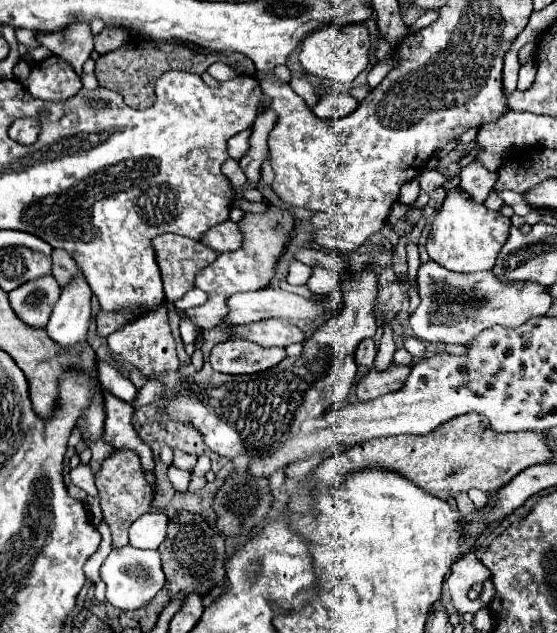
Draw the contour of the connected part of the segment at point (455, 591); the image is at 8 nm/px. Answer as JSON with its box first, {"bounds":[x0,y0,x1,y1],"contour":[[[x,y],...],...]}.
{"bounds":[448,552,490,614],"contour":[[[474,552],[466,554],[450,572],[448,576],[448,588],[450,588],[450,600],[456,608],[458,614],[466,614],[472,612],[476,614],[484,604],[480,600],[470,600],[468,598],[468,590],[476,584],[476,582],[486,582],[490,578],[488,568],[476,558]]]}

